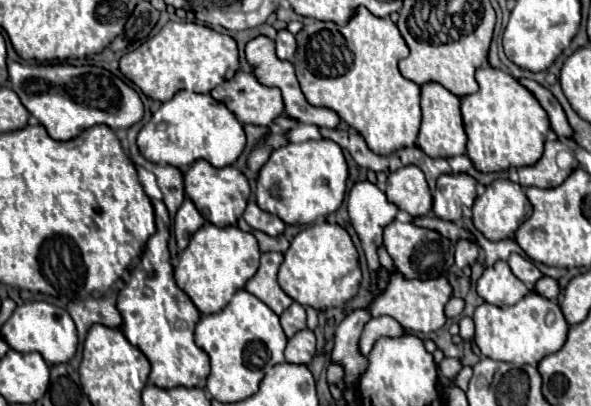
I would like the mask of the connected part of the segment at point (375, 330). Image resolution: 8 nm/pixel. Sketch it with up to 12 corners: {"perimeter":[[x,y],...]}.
{"perimeter":[[390,316],[372,318],[360,336],[360,354],[368,354],[382,336],[404,334]]}

